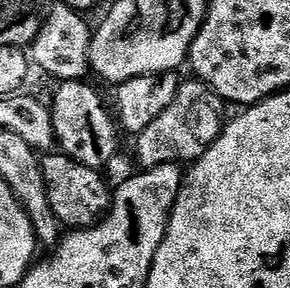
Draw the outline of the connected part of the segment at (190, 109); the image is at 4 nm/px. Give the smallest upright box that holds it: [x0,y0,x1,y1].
[135,78,226,169]

